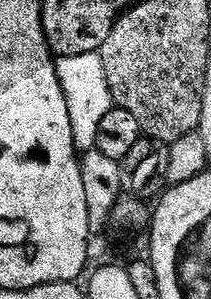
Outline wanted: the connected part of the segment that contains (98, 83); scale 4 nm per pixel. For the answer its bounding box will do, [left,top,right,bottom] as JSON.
[55,52,123,218]

